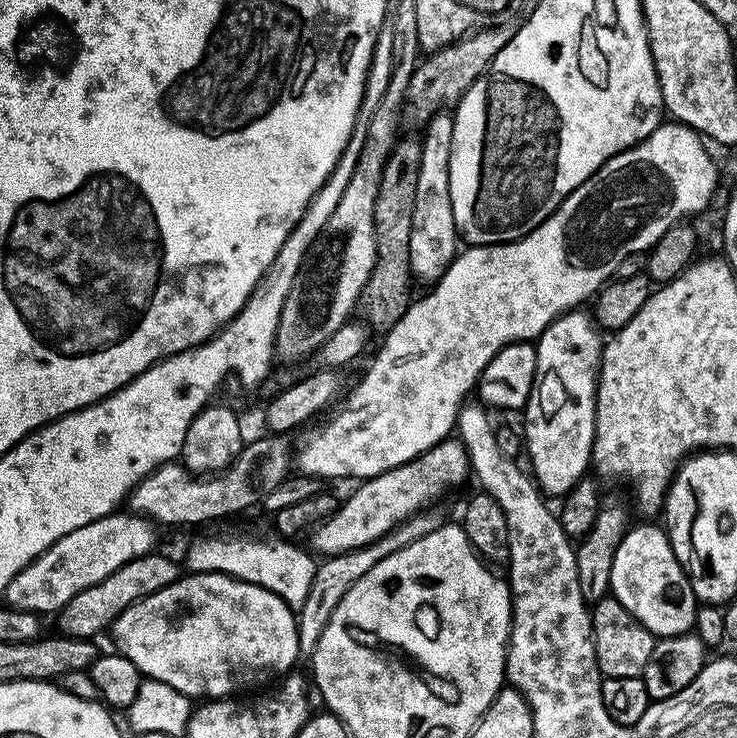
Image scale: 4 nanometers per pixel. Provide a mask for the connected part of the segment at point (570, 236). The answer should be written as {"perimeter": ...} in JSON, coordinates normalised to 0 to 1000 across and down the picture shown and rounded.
{"perimeter":[[[901,165],[894,173],[889,173],[870,195],[862,195],[858,201],[851,201],[848,206],[841,206],[836,211],[828,213],[811,232],[790,252],[780,255],[765,272],[745,290],[734,304],[719,317],[714,317],[707,325],[695,325],[689,331],[647,331],[631,335],[613,351],[613,358],[596,379],[585,386],[586,396],[581,396],[575,402],[560,405],[555,412],[551,425],[540,431],[540,436],[533,444],[525,446],[521,467],[510,477],[510,484],[505,488],[505,495],[499,499],[499,505],[484,518],[478,533],[472,538],[465,538],[467,549],[441,572],[436,580],[429,580],[425,585],[414,584],[412,592],[407,596],[407,608],[400,608],[399,629],[411,644],[438,648],[441,652],[450,650],[455,645],[484,645],[484,652],[493,653],[503,646],[516,645],[524,637],[539,634],[547,629],[555,629],[562,621],[567,621],[578,610],[583,610],[590,602],[600,596],[609,595],[611,587],[619,579],[619,565],[623,562],[627,549],[631,546],[635,530],[647,524],[651,509],[657,505],[657,497],[666,491],[670,480],[676,480],[688,466],[703,466],[707,463],[722,463],[733,457],[745,442],[753,436],[754,430],[764,428],[767,423],[786,419],[792,405],[807,402],[809,397],[836,374],[839,360],[844,350],[855,350],[855,344],[862,341],[878,343],[881,336],[909,312],[909,306],[932,299],[934,293],[943,287],[950,287],[966,271],[966,264],[972,260],[972,222],[966,218],[966,211],[961,207],[962,196],[957,194],[948,179],[943,179],[932,168],[921,165]]]}

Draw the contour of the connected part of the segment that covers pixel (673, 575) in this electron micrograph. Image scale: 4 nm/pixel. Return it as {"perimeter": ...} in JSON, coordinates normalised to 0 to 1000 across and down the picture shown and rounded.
{"perimeter":[[[868,709],[874,710],[864,715],[863,711],[853,714],[833,751],[833,772],[828,772],[829,806],[891,864],[938,858],[944,843],[947,814],[928,770],[915,751],[908,722],[894,709]]]}

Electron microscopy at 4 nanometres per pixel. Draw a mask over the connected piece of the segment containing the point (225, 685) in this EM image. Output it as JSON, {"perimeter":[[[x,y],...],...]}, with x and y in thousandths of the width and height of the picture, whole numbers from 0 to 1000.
{"perimeter":[[[267,775],[265,778],[246,779],[239,790],[223,795],[212,805],[201,806],[187,816],[179,817],[152,847],[149,859],[155,862],[155,870],[159,875],[156,879],[164,888],[176,892],[197,917],[236,930],[239,935],[256,946],[277,943],[271,946],[305,947],[307,944],[319,942],[322,939],[319,936],[327,927],[342,924],[364,911],[380,911],[379,913],[385,913],[395,907],[391,904],[400,897],[404,883],[404,869],[402,866],[403,844],[404,840],[399,833],[398,825],[392,824],[388,814],[380,812],[380,809],[374,808],[366,799],[349,797],[346,791],[334,791],[330,786],[304,780],[300,775]]]}

